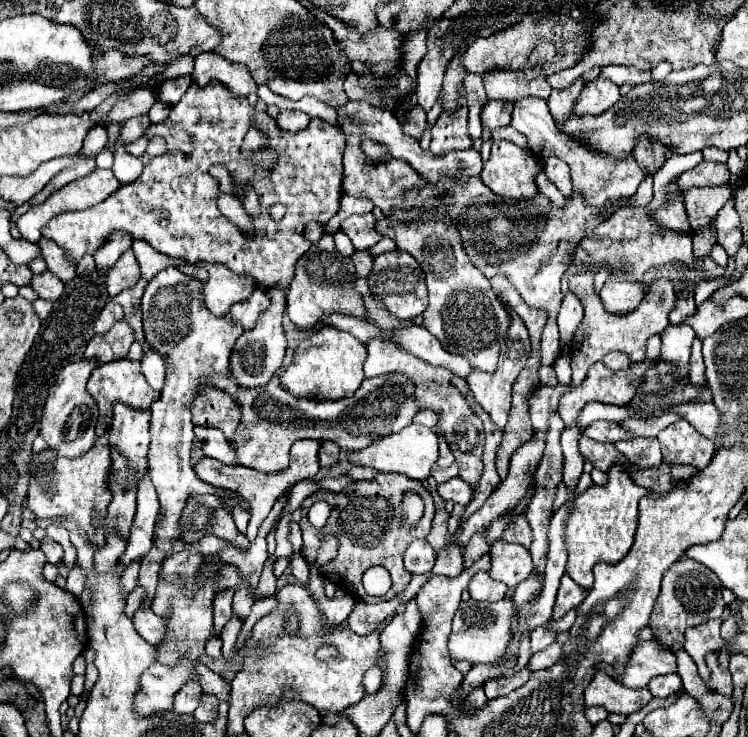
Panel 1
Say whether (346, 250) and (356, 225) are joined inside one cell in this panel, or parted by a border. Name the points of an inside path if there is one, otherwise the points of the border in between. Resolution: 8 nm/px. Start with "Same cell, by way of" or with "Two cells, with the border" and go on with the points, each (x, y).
Two cells, with the border (340, 232), (348, 236), (349, 240), (351, 240), (351, 242), (353, 243), (353, 246), (355, 246), (356, 251)

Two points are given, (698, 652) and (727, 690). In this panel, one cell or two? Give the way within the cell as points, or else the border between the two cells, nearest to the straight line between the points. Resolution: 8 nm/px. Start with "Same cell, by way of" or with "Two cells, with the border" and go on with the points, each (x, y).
Two cells, with the border (706, 683), (710, 682), (711, 671), (709, 670), (707, 663), (705, 662), (705, 656), (709, 654), (710, 651), (718, 652)

